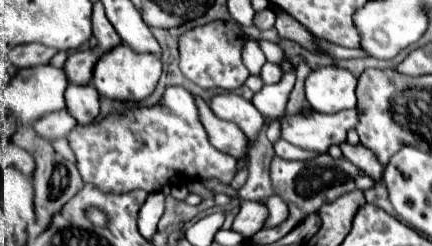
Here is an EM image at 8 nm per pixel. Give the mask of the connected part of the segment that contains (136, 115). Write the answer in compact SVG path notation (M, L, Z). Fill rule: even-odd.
M167 86L159 104L151 108L135 106L109 114L97 124L75 126L67 140L75 152L83 182L97 186L101 192L113 194L137 188L161 192L167 184L175 186L195 182L187 178L231 184L237 168L237 161L232 156L209 146L191 92L183 86Z

